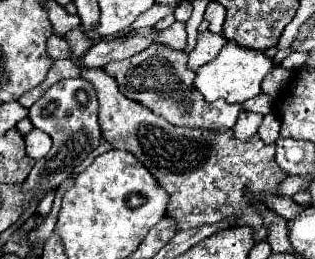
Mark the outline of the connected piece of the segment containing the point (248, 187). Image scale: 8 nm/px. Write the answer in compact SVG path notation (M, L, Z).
M75 27L67 31L63 37L71 49L71 61L81 69L81 77L87 79L99 99L99 125L103 129L103 137L113 143L115 149L125 149L131 151L161 183L161 187L169 193L169 205L167 205L167 215L177 221L177 229L191 229L191 227L201 227L207 223L217 223L227 215L239 215L241 221L237 225L249 225L255 229L255 241L263 241L267 237L267 231L263 229L263 221L259 213L249 205L245 199L245 193L251 193L253 197L261 199L261 193L277 193L277 185L287 177L275 163L275 145L265 145L261 137L253 137L253 141L235 141L229 129L225 133L205 133L203 129L189 129L189 127L175 127L167 123L163 117L157 117L153 111L149 111L145 105L139 105L133 99L127 99L113 77L105 73L105 69L89 69L81 65L81 57L89 51L93 41L81 31L81 27Z

